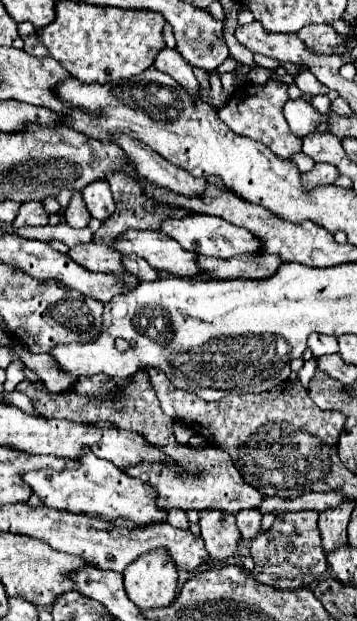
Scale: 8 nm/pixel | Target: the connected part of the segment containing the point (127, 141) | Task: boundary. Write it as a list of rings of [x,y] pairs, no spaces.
[[[113,134],[113,142],[125,152],[125,160],[149,182],[187,198],[203,196],[207,186],[205,178],[195,178],[187,170],[165,162],[161,154],[127,134]]]

